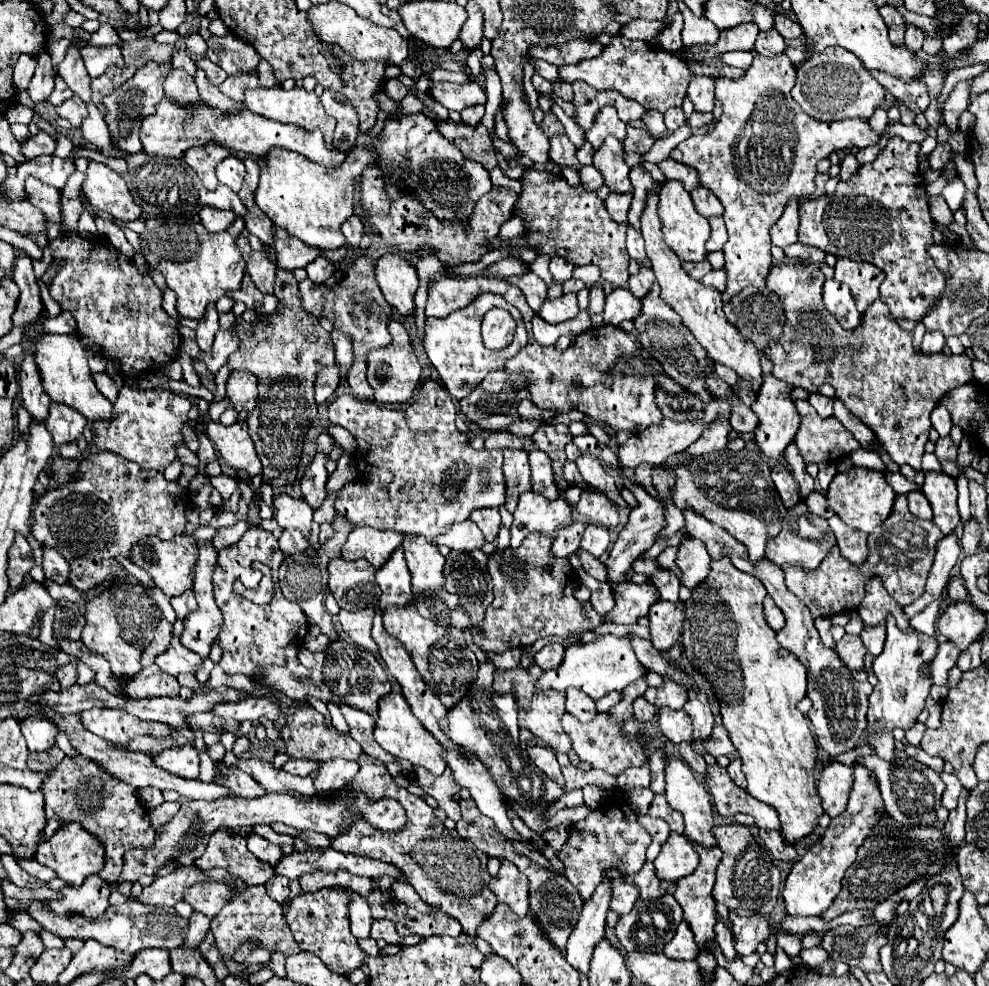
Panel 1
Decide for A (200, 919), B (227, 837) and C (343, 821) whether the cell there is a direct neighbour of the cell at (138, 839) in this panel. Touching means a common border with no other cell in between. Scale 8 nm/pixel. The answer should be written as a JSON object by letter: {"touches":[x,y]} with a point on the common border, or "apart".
{"A":"apart","B":"apart","C":{"touches":[132,849]}}

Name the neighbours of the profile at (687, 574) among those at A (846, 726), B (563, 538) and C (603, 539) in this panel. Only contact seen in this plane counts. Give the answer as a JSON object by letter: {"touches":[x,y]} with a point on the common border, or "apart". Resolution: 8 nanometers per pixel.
{"A":{"touches":[703,543]},"B":"apart","C":"apart"}

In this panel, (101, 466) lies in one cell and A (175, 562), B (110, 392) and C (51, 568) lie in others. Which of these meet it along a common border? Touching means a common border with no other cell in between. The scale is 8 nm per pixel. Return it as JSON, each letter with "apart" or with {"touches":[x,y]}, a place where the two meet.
{"A":{"touches":[152,537]},"B":"apart","C":{"touches":[63,557]}}

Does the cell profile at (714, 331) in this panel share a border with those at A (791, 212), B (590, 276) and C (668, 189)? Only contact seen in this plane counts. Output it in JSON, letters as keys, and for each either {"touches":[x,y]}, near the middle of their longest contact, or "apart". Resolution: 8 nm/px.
{"A":"apart","B":"apart","C":{"touches":[661,228]}}

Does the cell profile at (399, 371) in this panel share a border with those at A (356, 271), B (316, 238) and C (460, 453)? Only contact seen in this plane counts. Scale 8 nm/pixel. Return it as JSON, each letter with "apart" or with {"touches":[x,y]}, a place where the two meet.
{"A":{"touches":[376,349]},"B":"apart","C":{"touches":[386,404]}}

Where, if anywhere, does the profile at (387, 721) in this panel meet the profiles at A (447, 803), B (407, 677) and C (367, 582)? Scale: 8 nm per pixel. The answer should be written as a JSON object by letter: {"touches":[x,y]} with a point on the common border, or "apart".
{"A":{"touches":[430,771]},"B":{"touches":[419,719]},"C":"apart"}

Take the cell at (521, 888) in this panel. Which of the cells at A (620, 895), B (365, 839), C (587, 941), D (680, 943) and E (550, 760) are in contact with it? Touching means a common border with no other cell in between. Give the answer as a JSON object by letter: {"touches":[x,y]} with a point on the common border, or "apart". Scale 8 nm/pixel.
{"A":"apart","B":{"touches":[492,891]},"C":"apart","D":"apart","E":"apart"}

